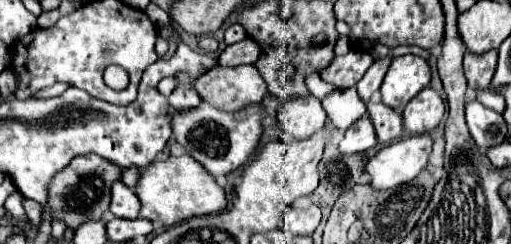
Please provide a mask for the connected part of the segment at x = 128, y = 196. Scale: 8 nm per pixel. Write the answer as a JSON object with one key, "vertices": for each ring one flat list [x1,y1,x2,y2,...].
{"vertices":[[117,180,113,184,113,190,111,190,111,206,109,206,109,212,113,216,119,216,119,218,137,218,139,216,139,208,141,208,141,202,137,198,137,194,125,186,121,180]]}

